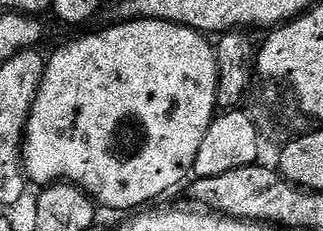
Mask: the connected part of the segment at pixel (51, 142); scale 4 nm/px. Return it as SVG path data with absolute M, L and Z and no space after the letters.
M161 19L113 24L105 31L72 39L47 56L42 85L24 130L24 174L33 184L75 183L101 208L132 213L160 201L155 199L189 178L202 137L218 114L218 69L213 44L194 29Z

